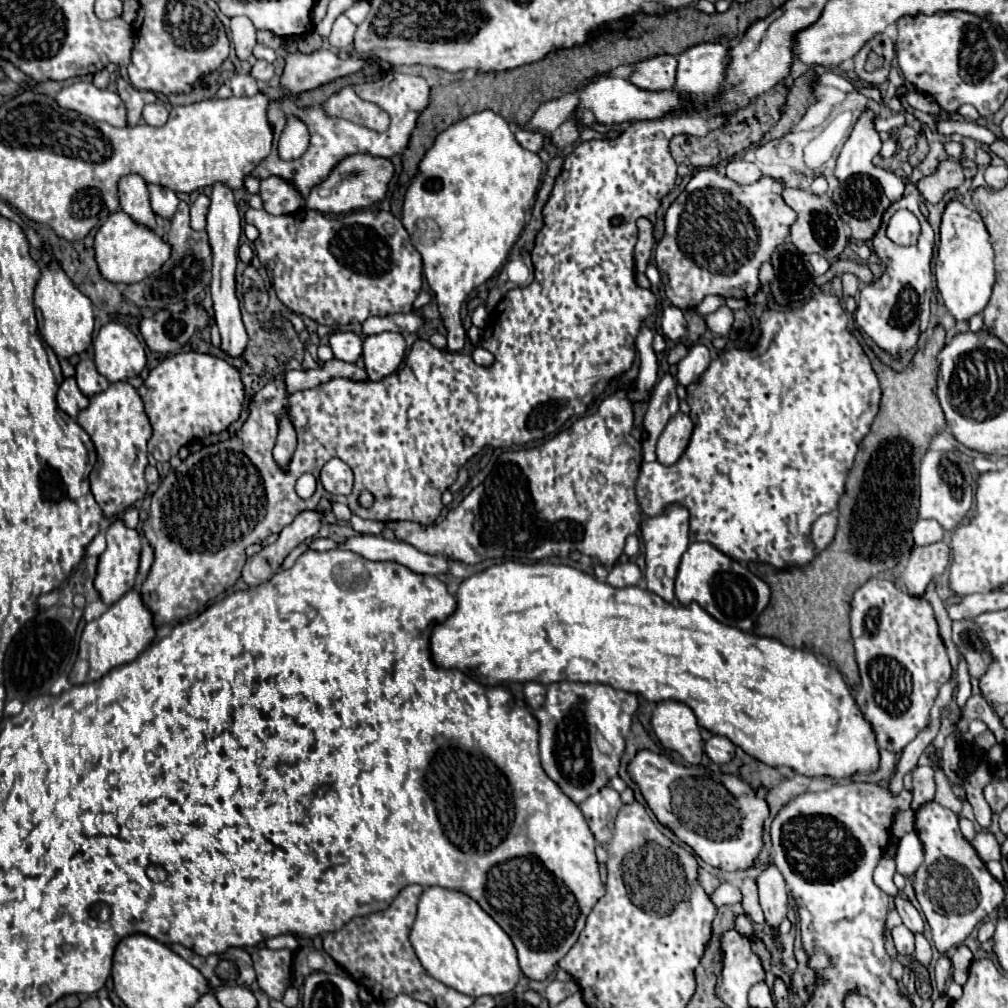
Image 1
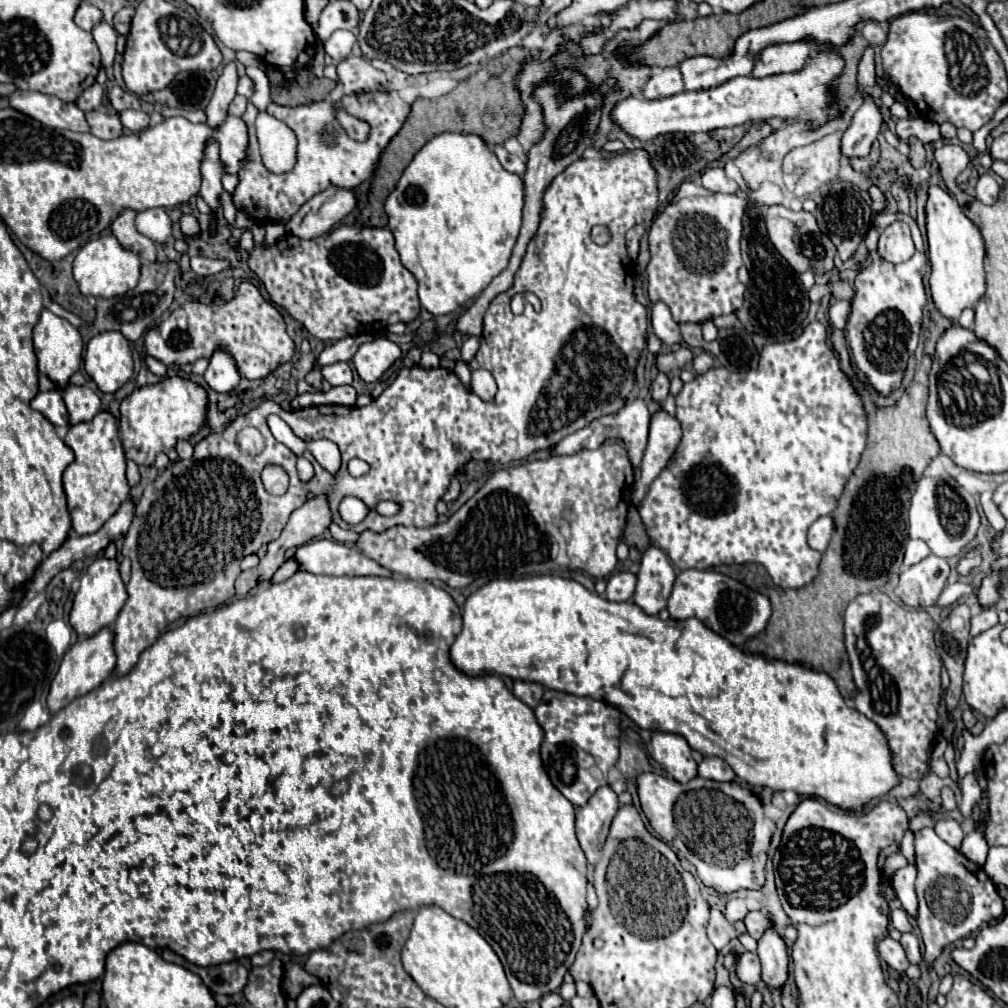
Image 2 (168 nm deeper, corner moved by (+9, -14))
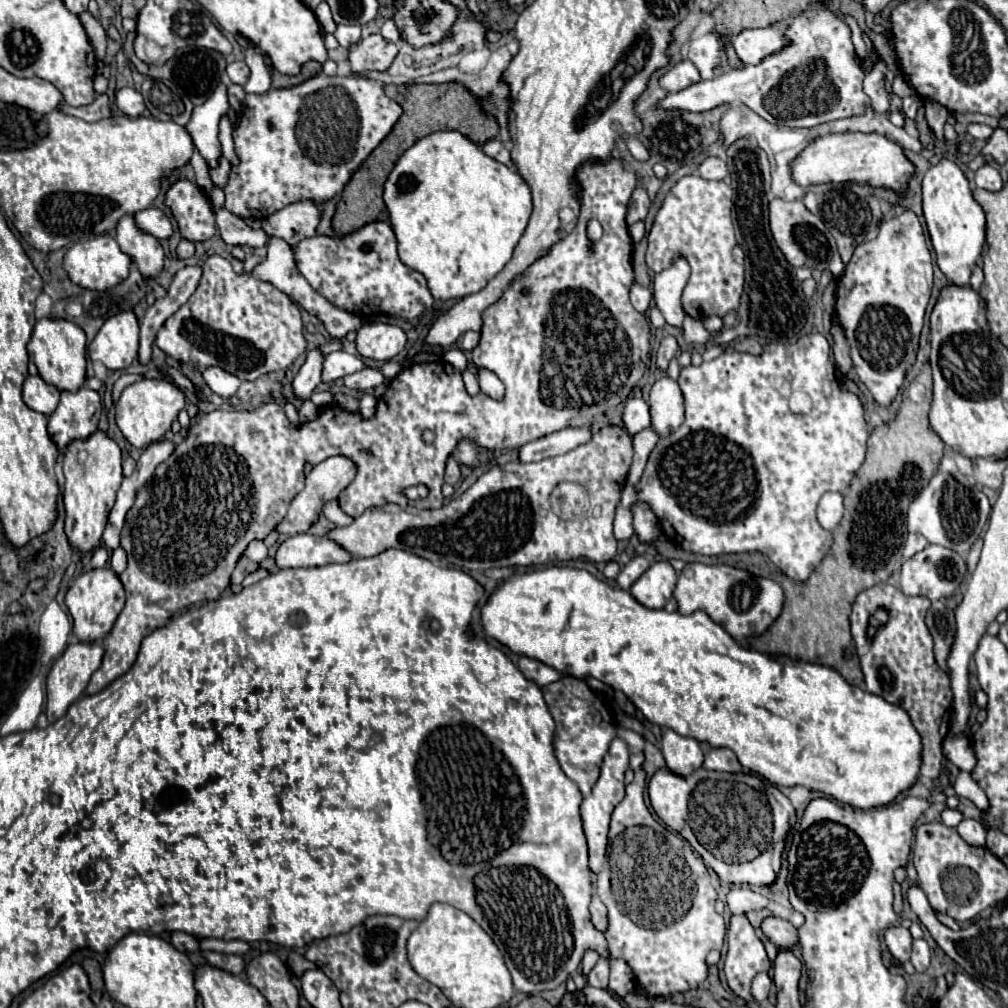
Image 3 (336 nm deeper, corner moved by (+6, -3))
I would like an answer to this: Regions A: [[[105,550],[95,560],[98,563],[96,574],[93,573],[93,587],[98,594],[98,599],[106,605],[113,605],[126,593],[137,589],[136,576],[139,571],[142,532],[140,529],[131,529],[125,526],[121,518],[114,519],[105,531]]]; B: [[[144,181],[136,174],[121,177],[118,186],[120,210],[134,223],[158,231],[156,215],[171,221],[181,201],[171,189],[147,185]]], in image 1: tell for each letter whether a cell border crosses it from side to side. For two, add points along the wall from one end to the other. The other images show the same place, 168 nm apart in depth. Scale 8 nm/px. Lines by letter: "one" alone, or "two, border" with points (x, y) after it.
A: one
B: two, border (147, 185), (149, 205), (155, 215)

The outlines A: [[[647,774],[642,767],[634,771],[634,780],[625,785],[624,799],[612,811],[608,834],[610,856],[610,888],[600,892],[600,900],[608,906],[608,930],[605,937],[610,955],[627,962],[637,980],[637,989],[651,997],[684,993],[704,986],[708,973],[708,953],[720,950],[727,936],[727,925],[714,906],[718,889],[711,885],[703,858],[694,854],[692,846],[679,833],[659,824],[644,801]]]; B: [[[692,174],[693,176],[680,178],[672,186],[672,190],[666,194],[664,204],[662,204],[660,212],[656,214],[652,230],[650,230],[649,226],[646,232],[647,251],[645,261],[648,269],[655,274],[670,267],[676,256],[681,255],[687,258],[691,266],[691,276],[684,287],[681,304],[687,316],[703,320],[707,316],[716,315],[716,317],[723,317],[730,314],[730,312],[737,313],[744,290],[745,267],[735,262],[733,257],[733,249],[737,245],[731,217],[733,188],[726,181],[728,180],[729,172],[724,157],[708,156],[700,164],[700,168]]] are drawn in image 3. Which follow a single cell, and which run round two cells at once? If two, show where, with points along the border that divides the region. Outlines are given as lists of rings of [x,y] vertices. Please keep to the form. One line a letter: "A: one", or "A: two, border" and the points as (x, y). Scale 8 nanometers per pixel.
A: one
B: two, border (694, 173), (706, 179), (725, 181)

